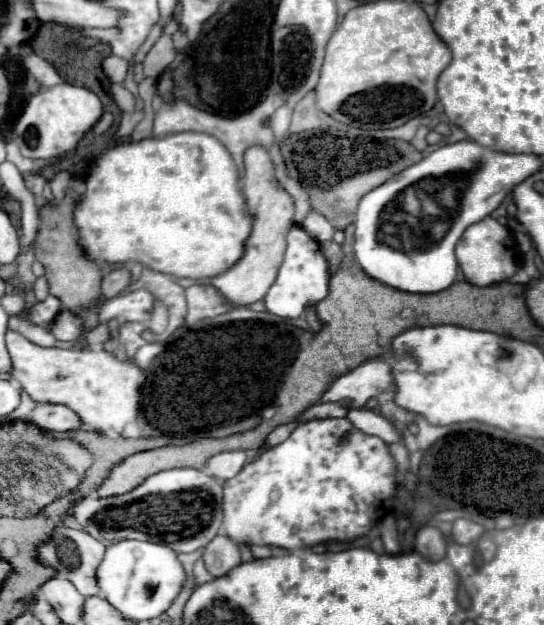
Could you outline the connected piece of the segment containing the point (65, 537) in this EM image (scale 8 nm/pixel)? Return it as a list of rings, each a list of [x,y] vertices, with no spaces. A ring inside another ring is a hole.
[[[65,525],[57,527],[51,535],[51,539],[41,545],[37,549],[37,557],[41,563],[57,569],[57,577],[63,577],[63,579],[69,579],[73,581],[73,585],[85,595],[85,597],[91,597],[91,595],[99,595],[99,585],[97,585],[97,567],[105,555],[105,545],[97,539],[93,539],[89,533],[85,531],[77,531],[77,529],[69,529]]]

